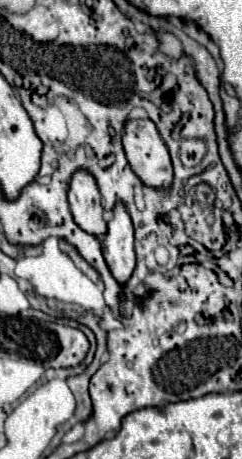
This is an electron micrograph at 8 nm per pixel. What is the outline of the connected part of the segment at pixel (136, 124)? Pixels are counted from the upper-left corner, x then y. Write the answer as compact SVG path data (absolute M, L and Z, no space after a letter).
M129 119L123 131L127 161L149 187L169 187L173 167L169 151L151 119Z

